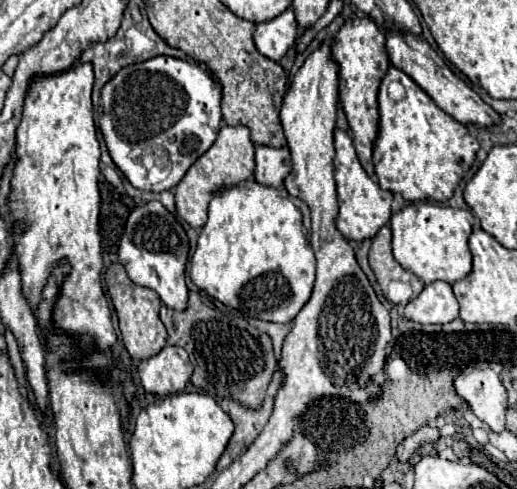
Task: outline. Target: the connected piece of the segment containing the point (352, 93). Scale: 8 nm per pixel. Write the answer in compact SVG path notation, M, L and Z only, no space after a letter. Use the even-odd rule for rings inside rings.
M369 17L349 19L343 23L339 33L335 35L333 57L339 63L339 99L347 115L349 127L353 131L353 143L355 143L359 161L363 169L373 177L375 169L373 169L371 157L373 157L373 145L379 131L377 91L379 91L379 83L383 75L391 67L391 61L385 51L385 35Z

